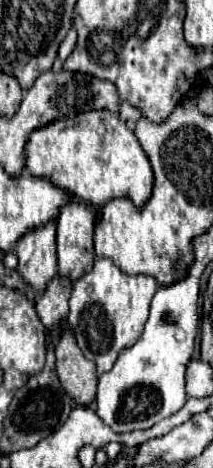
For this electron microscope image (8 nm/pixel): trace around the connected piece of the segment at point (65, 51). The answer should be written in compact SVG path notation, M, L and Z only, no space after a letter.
M70 28L70 30L68 30L68 36L62 40L62 44L60 44L60 50L58 50L58 56L60 56L60 60L66 60L66 58L70 56L70 52L72 52L74 44L76 44L76 30L74 30L74 28Z

